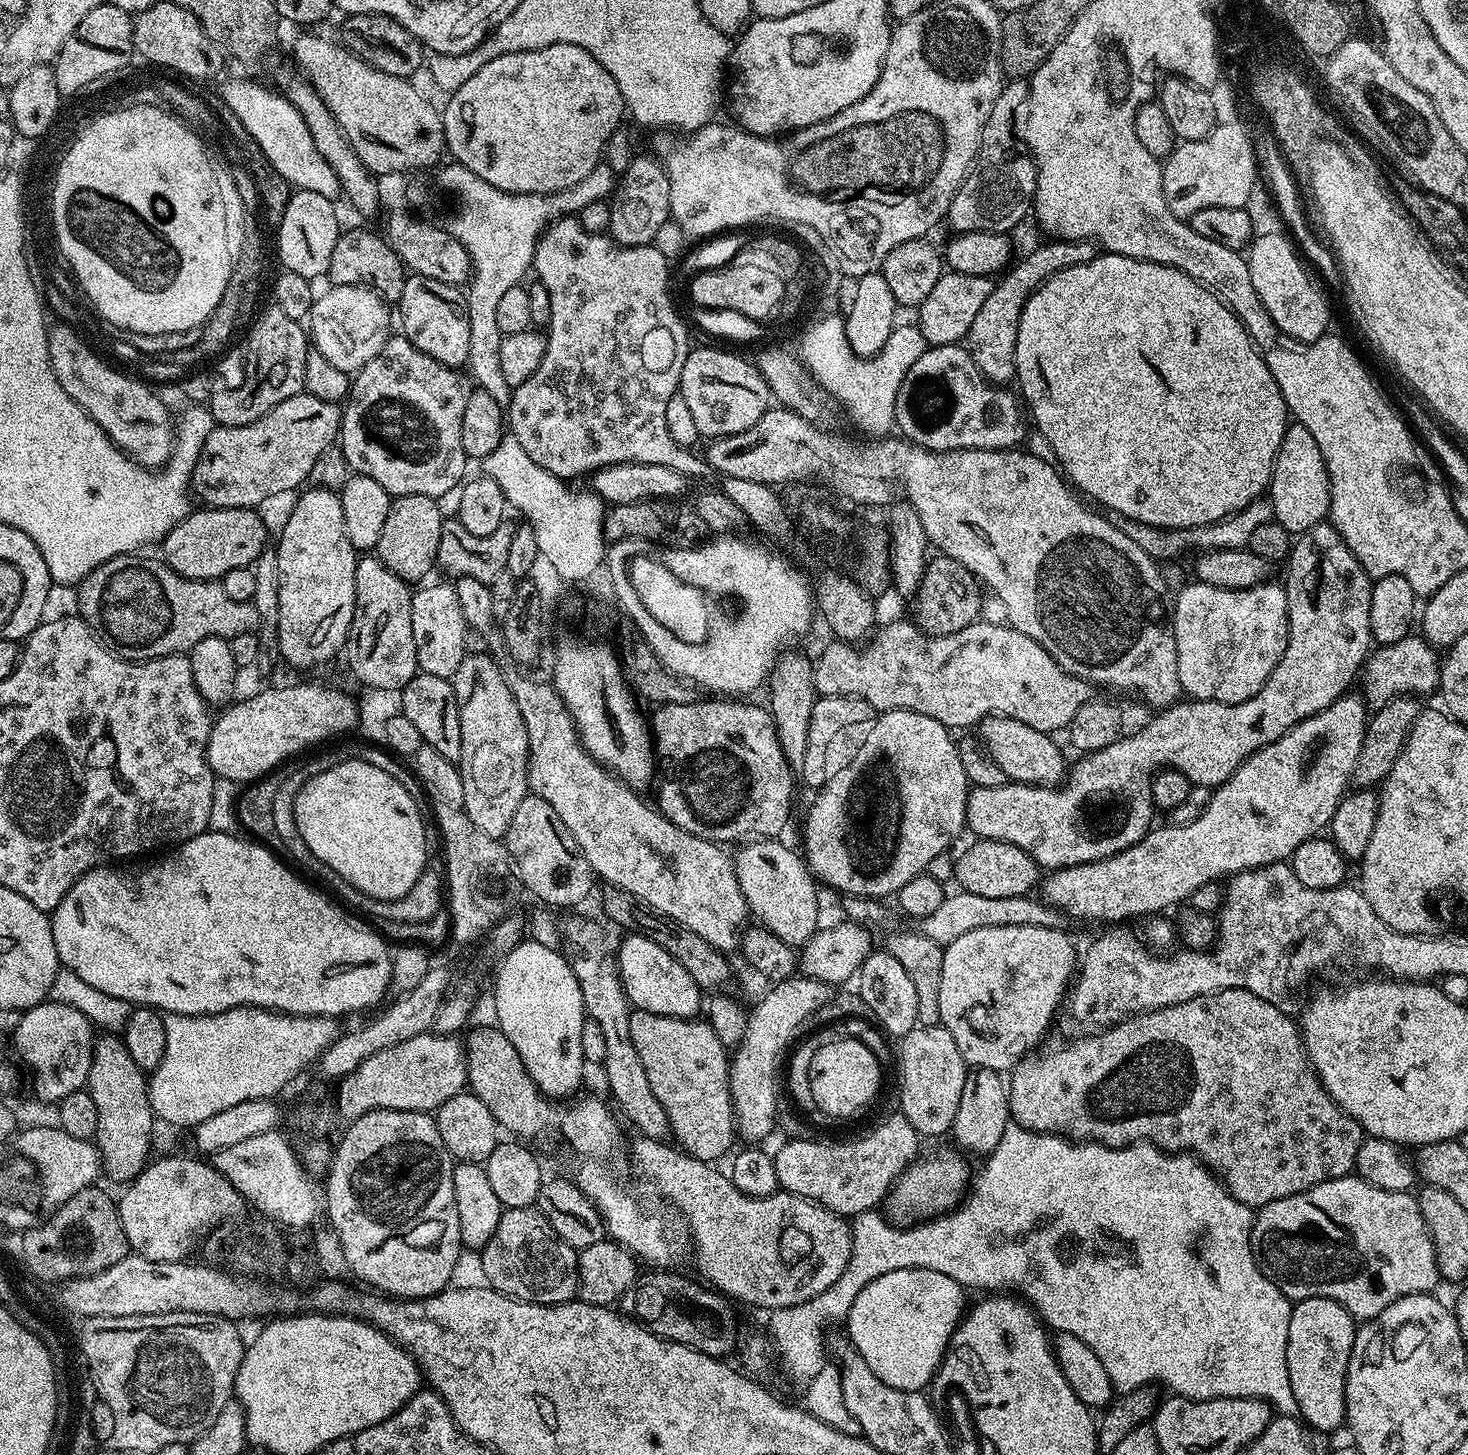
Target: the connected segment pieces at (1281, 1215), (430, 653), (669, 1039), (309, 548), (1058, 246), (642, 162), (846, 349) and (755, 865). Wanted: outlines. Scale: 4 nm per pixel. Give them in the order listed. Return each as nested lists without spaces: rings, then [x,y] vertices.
[[[1355,1174],[1315,1184],[1310,1190],[1302,1190],[1298,1194],[1290,1194],[1290,1198],[1278,1198],[1264,1205],[1255,1213],[1252,1221],[1252,1253],[1254,1262],[1258,1262],[1262,1274],[1266,1274],[1266,1278],[1270,1278],[1270,1282],[1274,1282],[1274,1286],[1278,1286],[1278,1290],[1282,1290],[1282,1294],[1286,1294],[1289,1300],[1295,1302],[1306,1298],[1330,1298],[1342,1305],[1352,1315],[1352,1319],[1357,1322],[1373,1320],[1375,1316],[1382,1314],[1382,1310],[1386,1310],[1386,1306],[1390,1306],[1403,1296],[1422,1296],[1435,1293],[1437,1291],[1436,1283],[1441,1283],[1442,1280],[1436,1261],[1434,1242],[1430,1230],[1422,1218],[1419,1199],[1412,1192],[1378,1190],[1378,1186],[1370,1186],[1370,1182],[1361,1180]]]
[[[428,584],[417,587],[412,593],[410,626],[414,626],[414,650],[416,667],[426,674],[438,674],[438,678],[451,680],[465,658],[464,639],[470,630],[462,618],[462,606],[458,606],[458,594],[449,584]]]
[[[633,1011],[630,1015],[630,1038],[634,1042],[634,1050],[638,1050],[642,1070],[646,1070],[646,1078],[650,1078],[650,1090],[654,1098],[662,1102],[662,1110],[666,1110],[671,1135],[676,1135],[675,1143],[695,1160],[720,1162],[716,1160],[722,1159],[724,1155],[727,1157],[733,1151],[732,1139],[737,1139],[738,1136],[728,1085],[730,1052],[718,1040],[707,1019],[679,1020],[666,1018],[662,1014]]]
[[[315,486],[307,490],[295,497],[296,505],[280,532],[280,541],[274,544],[278,554],[276,636],[280,639],[283,663],[296,668],[316,668],[339,652],[341,655],[348,643],[356,601],[354,574],[358,553],[350,538],[346,538],[339,495]]]
[[[1052,238],[1047,242],[1049,244],[1044,244],[1041,248],[1026,253],[1020,261],[1017,259],[993,283],[990,298],[986,298],[985,304],[979,308],[978,314],[968,331],[966,347],[974,358],[974,366],[978,366],[978,370],[984,375],[985,380],[991,384],[1008,386],[1013,383],[1016,375],[1018,322],[1030,294],[1034,294],[1034,290],[1046,283],[1054,274],[1058,274],[1062,270],[1070,270],[1070,266],[1086,266],[1086,262],[1090,262],[1098,255],[1097,245],[1090,240],[1058,240]]]
[[[637,155],[628,163],[610,200],[612,213],[608,232],[616,243],[628,248],[652,244],[654,234],[658,234],[659,228],[670,220],[672,207],[668,173],[665,172],[663,163],[655,155],[652,156]]]
[[[824,316],[816,320],[808,328],[808,333],[800,340],[798,355],[804,367],[811,372],[817,384],[852,415],[858,427],[876,432],[884,428],[893,419],[896,410],[896,395],[902,378],[906,378],[906,370],[922,358],[925,350],[924,336],[915,323],[893,327],[890,338],[886,338],[886,346],[877,356],[861,358],[844,333],[845,317]]]
[[[756,838],[745,843],[740,853],[735,853],[736,877],[738,886],[748,903],[748,911],[761,925],[768,928],[782,942],[791,946],[802,946],[821,927],[820,921],[820,896],[816,893],[817,881],[801,853],[792,848],[787,848],[776,838]]]

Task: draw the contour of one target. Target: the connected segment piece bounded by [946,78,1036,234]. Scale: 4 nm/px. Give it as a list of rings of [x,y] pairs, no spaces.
[[[1012,78],[1005,83],[1003,90],[998,94],[998,102],[994,102],[994,106],[990,110],[990,118],[986,118],[986,126],[982,130],[982,138],[980,139],[980,151],[976,157],[974,167],[969,171],[968,175],[960,184],[959,190],[954,194],[954,198],[948,207],[948,215],[946,217],[946,224],[949,224],[953,229],[953,233],[959,234],[961,232],[1003,232],[1005,234],[1011,233],[1011,228],[1023,218],[1024,215],[1029,215],[1030,209],[1033,207],[1036,198],[1036,162],[1032,159],[1023,139],[1018,135],[1018,128],[1012,125],[1012,119],[1016,116],[1016,108],[1023,109],[1028,102],[1028,86],[1029,81],[1024,78]]]

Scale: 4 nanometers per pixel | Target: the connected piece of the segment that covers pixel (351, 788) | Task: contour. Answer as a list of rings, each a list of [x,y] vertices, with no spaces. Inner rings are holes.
[[[346,758],[301,783],[294,798],[294,822],[310,854],[350,882],[350,886],[376,900],[398,900],[410,894],[410,888],[428,864],[428,836],[416,803],[417,797],[406,794],[406,786],[398,778],[390,778],[386,770],[377,770],[370,762]]]

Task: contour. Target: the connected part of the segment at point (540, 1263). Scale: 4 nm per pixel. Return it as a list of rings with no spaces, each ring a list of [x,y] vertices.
[[[536,1206],[504,1208],[498,1228],[479,1253],[487,1287],[531,1304],[567,1304],[577,1299],[580,1291],[577,1255],[577,1249],[558,1236]]]

